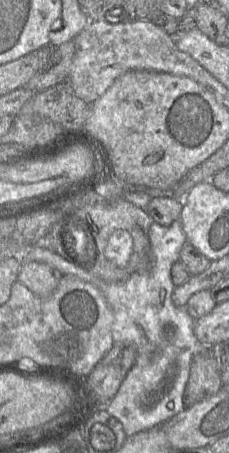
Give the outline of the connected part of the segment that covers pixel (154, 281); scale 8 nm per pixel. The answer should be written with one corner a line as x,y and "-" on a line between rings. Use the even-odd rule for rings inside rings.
180,220
169,226
154,222
148,235
152,253
151,267
124,282
105,282
44,245
32,247
23,261
45,263
63,275
74,275
95,286
113,312
111,333
114,343
134,346
135,362
115,396
104,408
122,424
127,437
159,427
185,409
183,394
189,379
191,361
202,348
194,333
195,320
185,306
176,306
172,301
175,285
171,279
171,267
180,260
181,249
187,242
182,224

